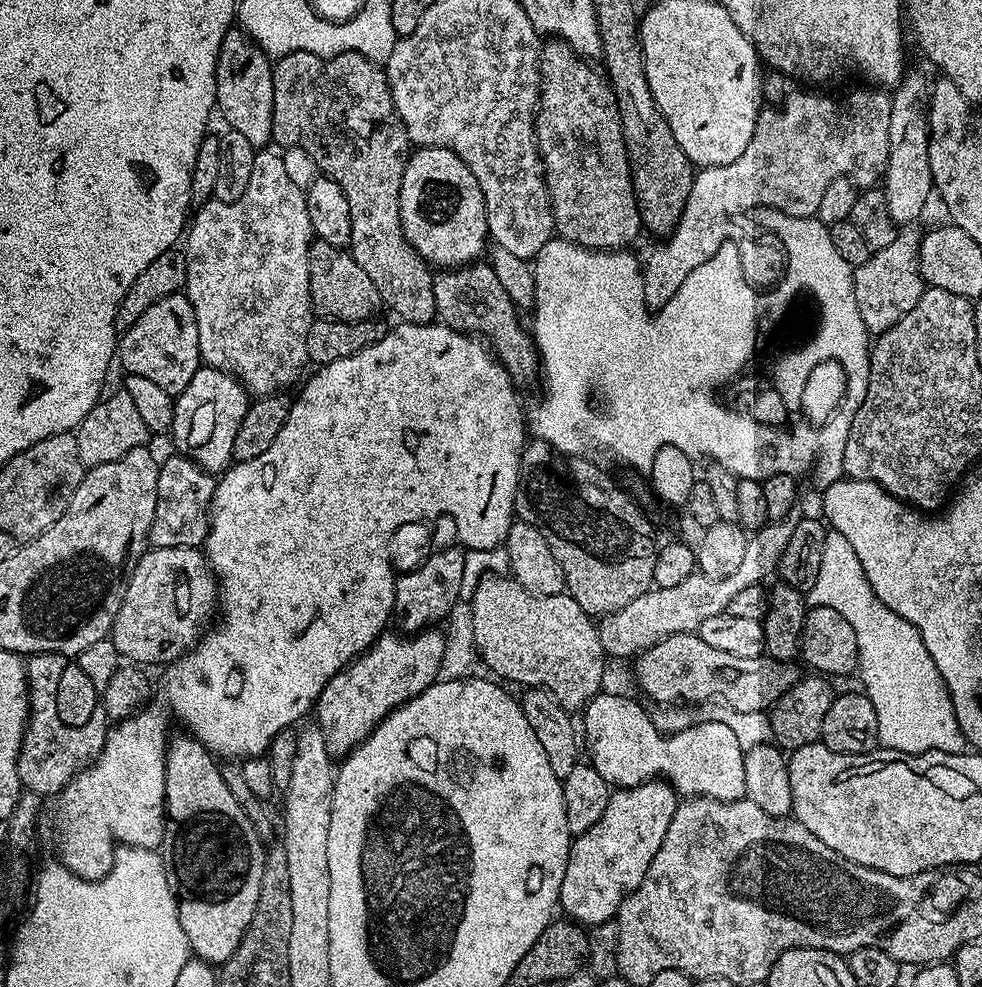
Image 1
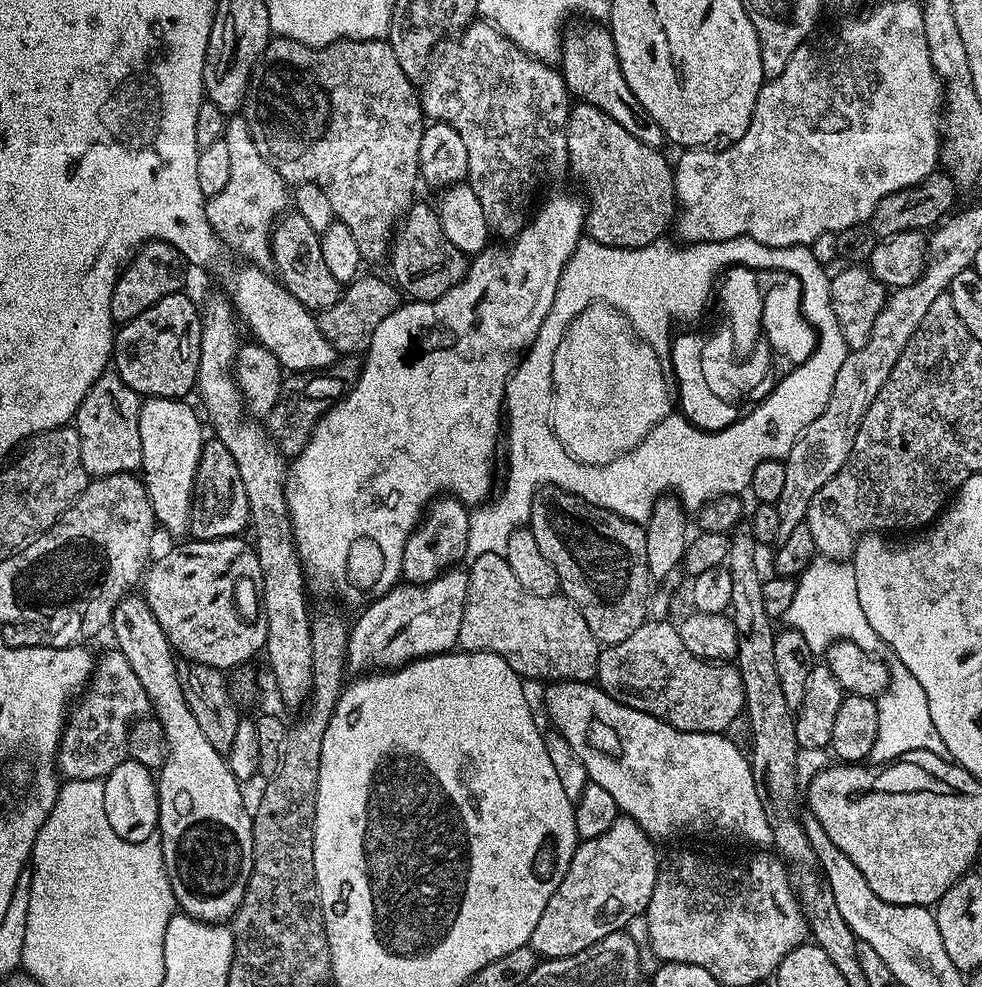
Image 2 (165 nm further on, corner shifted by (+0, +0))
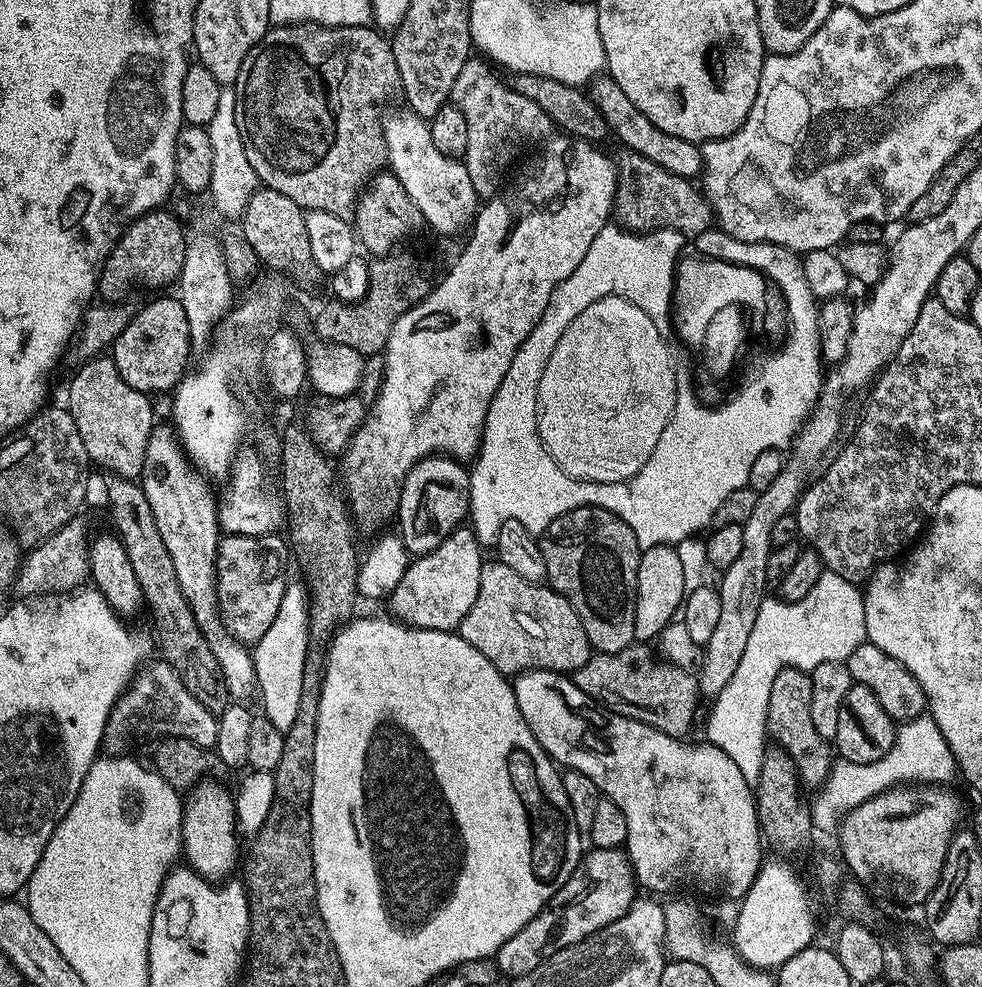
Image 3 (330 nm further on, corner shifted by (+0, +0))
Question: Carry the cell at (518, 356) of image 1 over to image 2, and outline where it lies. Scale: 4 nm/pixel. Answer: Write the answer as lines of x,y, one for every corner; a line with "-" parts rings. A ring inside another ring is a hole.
420,202
413,203
397,227
390,245
391,260
391,279
401,293
408,295
409,292
413,301
442,298
442,294
464,281
470,263
466,253
444,236
439,211
433,205
431,208

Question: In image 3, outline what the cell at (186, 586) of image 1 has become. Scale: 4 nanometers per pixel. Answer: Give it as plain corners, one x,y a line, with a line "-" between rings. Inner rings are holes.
276,534
271,536
225,535
218,546
218,558
216,559
216,585
220,587
220,606
224,614
224,622
228,625
228,629
231,630
232,635
235,636
237,640
241,640
246,646
255,646
262,638
262,634
266,634
266,630
274,622
274,617
278,615
278,605
282,603
282,594
286,594
286,586
288,585
288,581
290,579
287,556
290,556
290,552
286,547
286,544
286,549
284,549
284,544
279,540
280,538
281,537

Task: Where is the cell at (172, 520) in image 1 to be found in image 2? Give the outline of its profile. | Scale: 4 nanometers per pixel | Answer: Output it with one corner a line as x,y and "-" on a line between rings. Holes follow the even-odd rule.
215,438
205,439
192,501
191,535
198,540
240,536
243,528
245,531
249,524
246,486
242,486
242,474
238,474
238,462
234,462
234,454
226,450
222,441

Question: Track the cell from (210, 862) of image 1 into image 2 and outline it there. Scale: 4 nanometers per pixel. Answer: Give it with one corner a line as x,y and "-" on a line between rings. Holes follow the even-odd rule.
129,594
114,606
110,633
116,639
115,647
126,654
126,662
138,674
138,682
146,690
148,701
154,709
154,718
162,726
164,740
168,744
168,753
164,765
158,769
156,793
160,795
160,823
158,835
162,846
162,858
166,874
170,878
170,890
183,915
195,916
208,924
227,921
236,915
238,906
246,894
246,882
252,873
252,855
254,854
254,834
252,833
252,812
244,805
244,796
240,793
241,781
234,778
228,768
225,753
214,750
210,742
202,735
190,706
182,694
180,672
176,668
177,653
166,638
158,618
150,610
143,595

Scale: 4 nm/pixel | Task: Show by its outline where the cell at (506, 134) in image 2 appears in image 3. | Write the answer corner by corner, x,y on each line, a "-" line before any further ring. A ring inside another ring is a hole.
470,58
466,66
462,66
462,74
458,74
458,82
454,82
450,100
466,117
466,154
462,159
468,168
470,182
474,182
474,190
480,198
496,195
505,179
504,171
515,162
516,155
531,140
544,135
547,137
554,128
552,119
538,110
534,102
522,98
505,83
503,85
476,58

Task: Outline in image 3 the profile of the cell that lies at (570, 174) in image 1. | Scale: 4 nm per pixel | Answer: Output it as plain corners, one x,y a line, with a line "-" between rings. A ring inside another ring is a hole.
635,154
616,164
616,197
612,210
629,232
682,232
689,237
701,236
714,224
714,213
707,196
687,176
670,174
662,166
654,166
650,158

